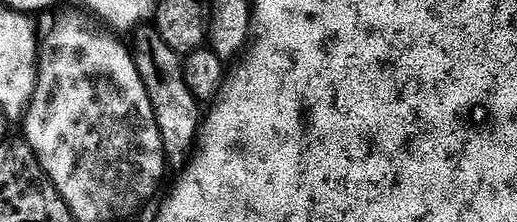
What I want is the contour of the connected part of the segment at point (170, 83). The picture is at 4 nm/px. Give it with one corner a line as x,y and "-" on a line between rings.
142,25
133,32
132,37
134,37
134,43
132,42
134,64
140,73
140,81
144,81
144,89
148,89
152,113
156,113
156,125
160,125
160,137
167,160
171,164
178,162
181,164
191,152
197,138
200,126
200,111
198,115
200,102
185,83
180,56
172,49
168,49
168,45
164,45
158,30
150,25

